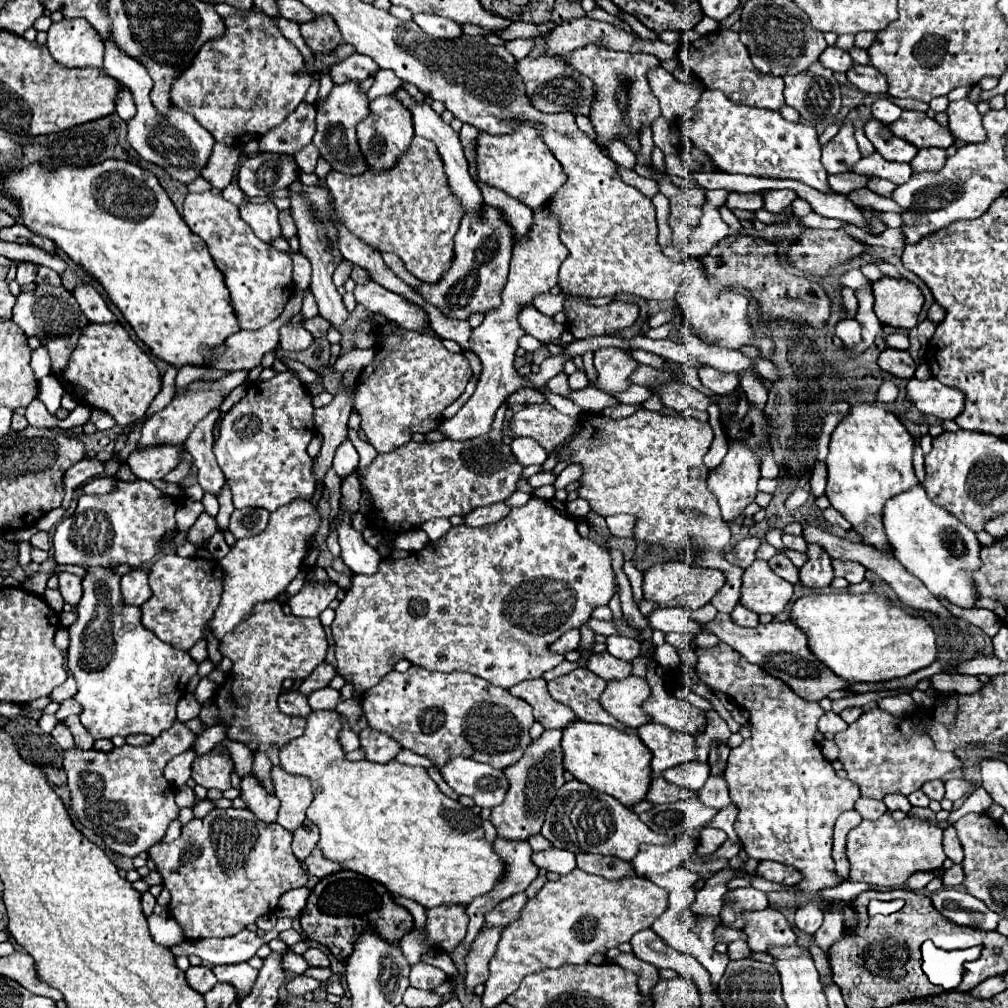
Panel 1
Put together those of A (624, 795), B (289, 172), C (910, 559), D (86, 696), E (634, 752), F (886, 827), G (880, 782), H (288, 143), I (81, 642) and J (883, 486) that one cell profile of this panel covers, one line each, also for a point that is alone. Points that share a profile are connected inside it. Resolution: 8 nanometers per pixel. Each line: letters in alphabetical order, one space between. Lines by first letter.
A E
B
C
D I
F
G
H
J

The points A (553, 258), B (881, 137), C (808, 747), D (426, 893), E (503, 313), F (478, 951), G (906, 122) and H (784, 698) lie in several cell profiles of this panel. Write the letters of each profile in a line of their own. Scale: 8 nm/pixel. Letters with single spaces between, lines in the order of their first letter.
A E
B
C H
D
F
G

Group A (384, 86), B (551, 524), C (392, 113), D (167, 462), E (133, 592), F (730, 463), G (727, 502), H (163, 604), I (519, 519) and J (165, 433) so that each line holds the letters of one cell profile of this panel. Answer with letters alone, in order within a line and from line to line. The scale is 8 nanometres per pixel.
A
B I
C
D
E
F G
H
J

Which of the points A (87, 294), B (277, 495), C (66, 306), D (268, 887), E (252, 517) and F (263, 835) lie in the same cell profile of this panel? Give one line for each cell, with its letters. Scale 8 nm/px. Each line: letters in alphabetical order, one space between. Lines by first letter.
A
B
C
D F
E

